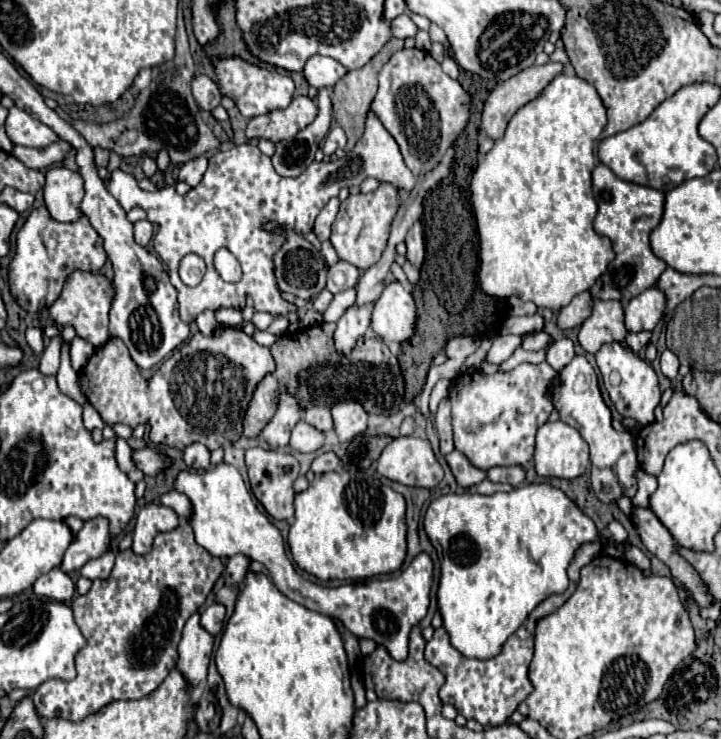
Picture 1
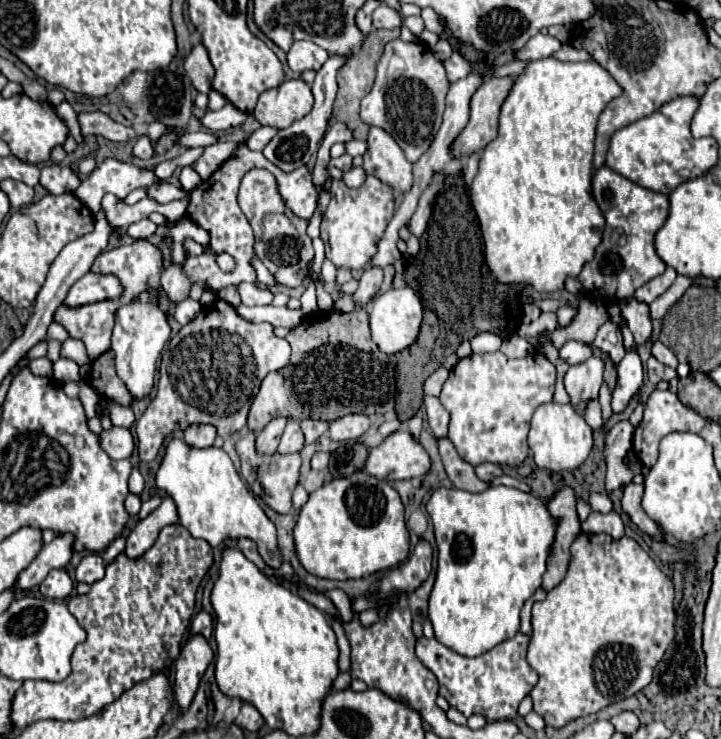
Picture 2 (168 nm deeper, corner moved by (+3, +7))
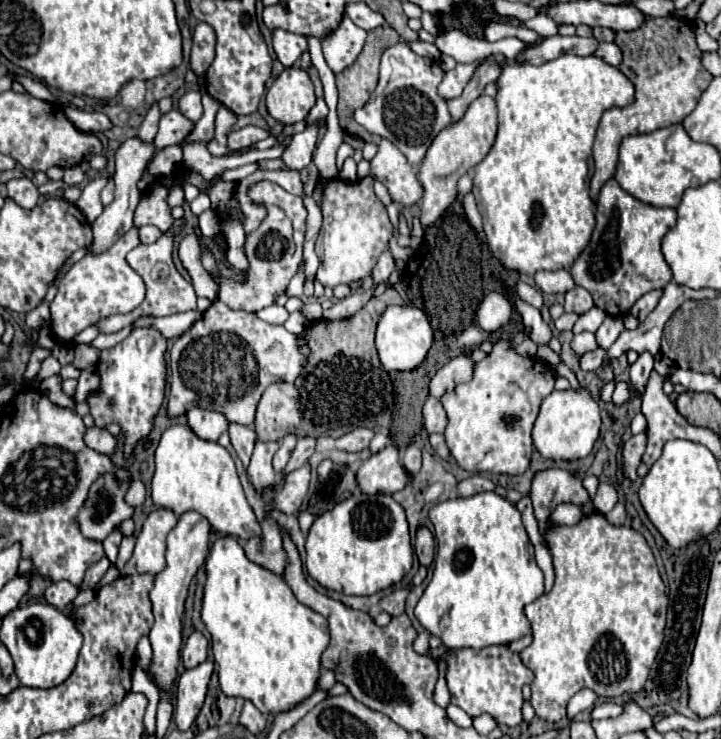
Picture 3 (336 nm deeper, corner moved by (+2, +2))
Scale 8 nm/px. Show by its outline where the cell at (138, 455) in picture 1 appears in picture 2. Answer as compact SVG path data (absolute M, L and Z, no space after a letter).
M111 428L111 430L103 430L101 446L113 460L123 460L123 458L131 458L135 450L135 440L129 430Z

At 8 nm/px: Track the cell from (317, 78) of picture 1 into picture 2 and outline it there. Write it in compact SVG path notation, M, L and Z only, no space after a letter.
M301 40L301 42L293 42L291 50L287 52L287 62L289 62L289 68L299 74L305 70L317 72L327 62L327 56L329 54L317 44Z

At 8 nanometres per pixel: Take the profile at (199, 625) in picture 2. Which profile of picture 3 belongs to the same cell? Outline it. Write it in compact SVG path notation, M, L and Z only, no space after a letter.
M194 631L184 649L182 649L182 663L184 663L184 669L194 669L196 665L200 665L208 655L208 641L204 639L202 633Z

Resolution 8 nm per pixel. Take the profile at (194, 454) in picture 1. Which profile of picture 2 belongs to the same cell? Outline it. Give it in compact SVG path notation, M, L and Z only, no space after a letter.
M209 424L189 426L185 430L185 444L191 444L193 448L209 448L209 446L213 446L215 436L217 436L215 428Z

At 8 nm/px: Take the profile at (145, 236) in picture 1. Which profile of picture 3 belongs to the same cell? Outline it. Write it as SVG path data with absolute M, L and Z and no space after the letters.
M154 225L140 227L140 241L142 243L154 243L154 241L160 239L160 235L162 235L162 231L158 227L154 227Z

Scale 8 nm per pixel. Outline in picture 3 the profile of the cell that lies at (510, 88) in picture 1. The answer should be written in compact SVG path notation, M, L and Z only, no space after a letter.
M480 95L474 99L464 113L462 119L450 123L444 127L428 147L428 153L424 161L420 163L418 179L424 187L424 199L422 199L422 225L432 225L456 199L456 183L462 175L466 175L472 167L476 167L484 155L494 145L496 137L496 109L494 109L494 97Z

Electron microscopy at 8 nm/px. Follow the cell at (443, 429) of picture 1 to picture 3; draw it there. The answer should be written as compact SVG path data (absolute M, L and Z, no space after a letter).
M428 397L424 403L424 427L428 433L444 433L446 429L446 411L436 397Z

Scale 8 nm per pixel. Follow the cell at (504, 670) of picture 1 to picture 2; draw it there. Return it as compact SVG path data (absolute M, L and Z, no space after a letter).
M517 632L513 638L505 640L503 644L497 644L493 650L477 658L467 658L449 650L435 638L423 636L417 640L415 652L417 658L437 676L439 694L451 704L451 708L457 708L463 716L481 714L487 722L493 722L515 718L519 702L537 684L537 672L527 664L525 658L529 640L531 640L529 634Z

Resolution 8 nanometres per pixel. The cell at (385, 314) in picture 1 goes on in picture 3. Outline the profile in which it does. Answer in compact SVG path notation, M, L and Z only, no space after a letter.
M392 305L384 311L378 331L376 331L376 349L380 363L386 371L412 371L416 369L426 353L430 351L434 343L434 331L426 317L426 313L414 305Z

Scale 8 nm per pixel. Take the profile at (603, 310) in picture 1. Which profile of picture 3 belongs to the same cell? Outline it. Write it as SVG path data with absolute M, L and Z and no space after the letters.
M580 333L580 335L574 335L574 339L572 339L572 349L578 355L584 355L584 353L596 349L596 347L598 345L596 345L596 339L594 339L594 333Z

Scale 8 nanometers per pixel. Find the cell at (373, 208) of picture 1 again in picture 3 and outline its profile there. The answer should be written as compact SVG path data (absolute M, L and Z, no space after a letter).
M364 177L356 183L346 183L342 179L324 181L322 215L322 263L316 271L316 281L324 287L336 287L340 283L350 285L370 275L380 253L388 249L394 231L386 207L372 189L372 179Z

